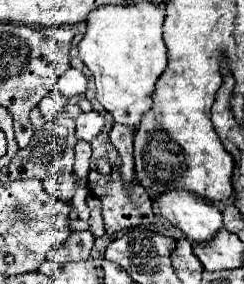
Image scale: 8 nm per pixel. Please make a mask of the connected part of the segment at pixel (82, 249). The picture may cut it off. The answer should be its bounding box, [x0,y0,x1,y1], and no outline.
[46,231,93,264]

